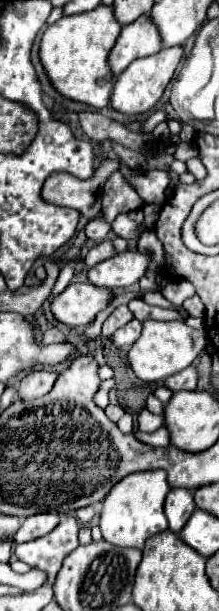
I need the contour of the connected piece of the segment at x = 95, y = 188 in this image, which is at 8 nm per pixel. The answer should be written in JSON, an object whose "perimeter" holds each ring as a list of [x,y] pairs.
{"perimeter":[[[105,159],[101,163],[101,167],[97,169],[95,177],[87,179],[87,181],[71,177],[69,173],[51,173],[47,177],[47,181],[43,183],[41,197],[47,203],[52,203],[59,207],[79,209],[83,213],[83,217],[93,219],[97,215],[97,211],[99,211],[103,183],[107,181],[107,177],[117,167],[119,167],[117,161]]]}

